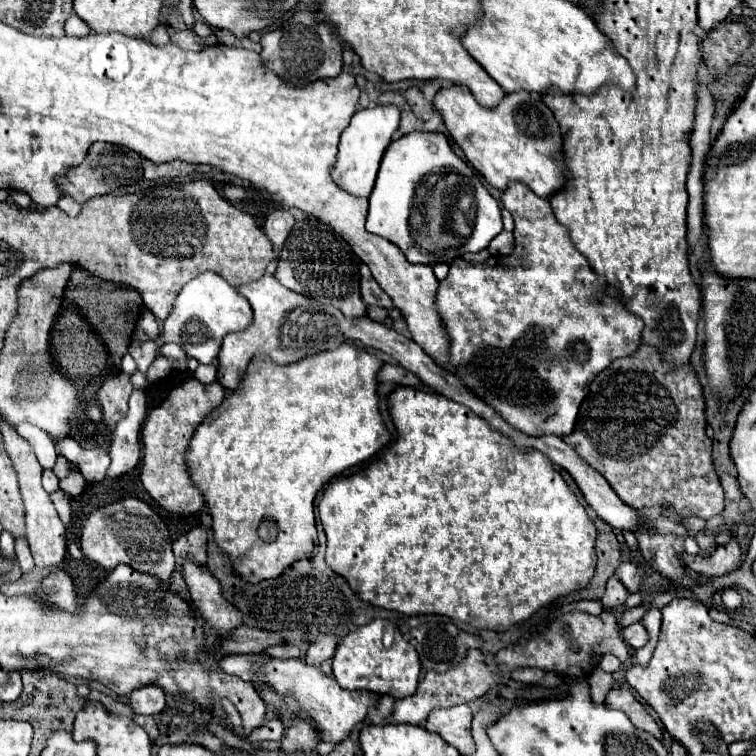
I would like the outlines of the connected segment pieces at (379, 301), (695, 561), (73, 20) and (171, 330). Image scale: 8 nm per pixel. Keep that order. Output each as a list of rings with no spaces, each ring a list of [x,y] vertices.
[[[361,264],[361,298],[369,306],[381,306],[381,308],[393,308],[391,298],[381,290],[377,280],[371,276],[367,264]]]
[[[735,538],[723,546],[717,546],[717,550],[713,552],[713,556],[689,556],[689,554],[681,554],[681,562],[685,568],[699,572],[699,574],[707,574],[707,576],[723,576],[727,572],[733,572],[739,564],[741,564],[741,550],[739,546],[735,546]]]
[[[73,14],[65,22],[65,34],[69,34],[69,36],[87,36],[89,32],[91,32],[91,28],[77,14]]]
[[[205,272],[183,286],[177,296],[177,304],[171,316],[165,320],[163,326],[163,342],[179,344],[187,356],[195,358],[201,364],[215,362],[223,336],[229,332],[237,332],[247,328],[253,322],[253,310],[245,296],[237,292],[237,288],[229,286],[221,276],[215,272]]]

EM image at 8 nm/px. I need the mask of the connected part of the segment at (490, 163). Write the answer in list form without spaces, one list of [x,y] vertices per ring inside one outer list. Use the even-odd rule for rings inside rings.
[[[449,86],[449,88],[441,88],[435,94],[433,108],[443,116],[443,124],[447,128],[449,136],[465,152],[471,166],[497,190],[507,188],[509,182],[525,182],[537,196],[549,198],[553,192],[557,192],[567,182],[567,170],[561,160],[559,124],[553,118],[551,110],[543,104],[539,94],[527,92],[527,90],[517,90],[517,92],[505,94],[495,108],[483,108],[475,100],[475,96],[467,90],[467,86]]]

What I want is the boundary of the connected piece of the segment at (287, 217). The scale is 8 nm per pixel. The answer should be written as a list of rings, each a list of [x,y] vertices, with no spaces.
[[[273,210],[267,216],[263,232],[269,238],[269,242],[273,244],[273,248],[281,248],[283,246],[283,242],[287,238],[287,234],[291,232],[293,224],[295,224],[295,218],[287,210]]]

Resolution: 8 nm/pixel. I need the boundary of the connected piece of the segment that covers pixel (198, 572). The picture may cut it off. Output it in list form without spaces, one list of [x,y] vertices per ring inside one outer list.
[[[191,560],[183,562],[183,576],[189,586],[193,604],[197,606],[197,612],[217,628],[217,634],[223,636],[231,632],[235,626],[241,624],[239,612],[227,604],[227,600],[221,594],[219,582],[211,576],[211,572],[203,566],[193,564]]]

